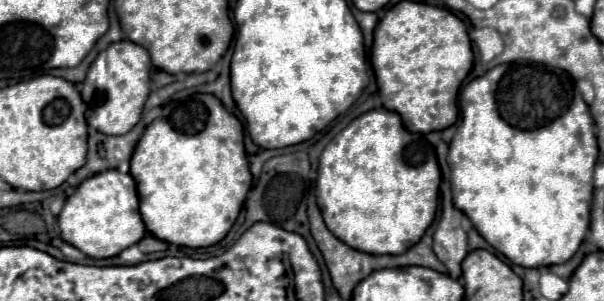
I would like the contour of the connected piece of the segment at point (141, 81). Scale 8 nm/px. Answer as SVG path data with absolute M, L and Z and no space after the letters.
M130 40L114 42L104 52L98 54L98 58L92 62L86 74L86 80L82 82L82 100L88 106L86 120L92 128L104 134L114 134L114 136L126 134L140 120L148 94L150 94L148 52Z

